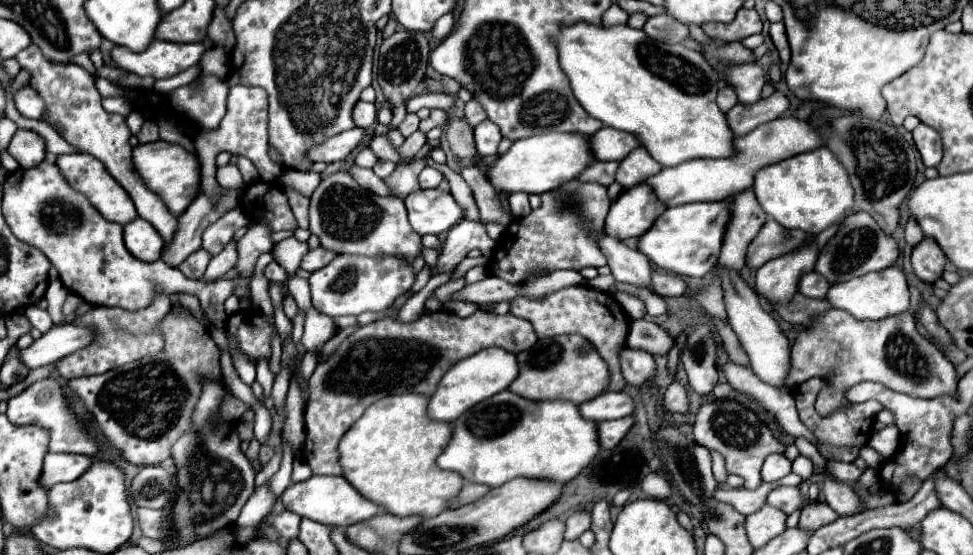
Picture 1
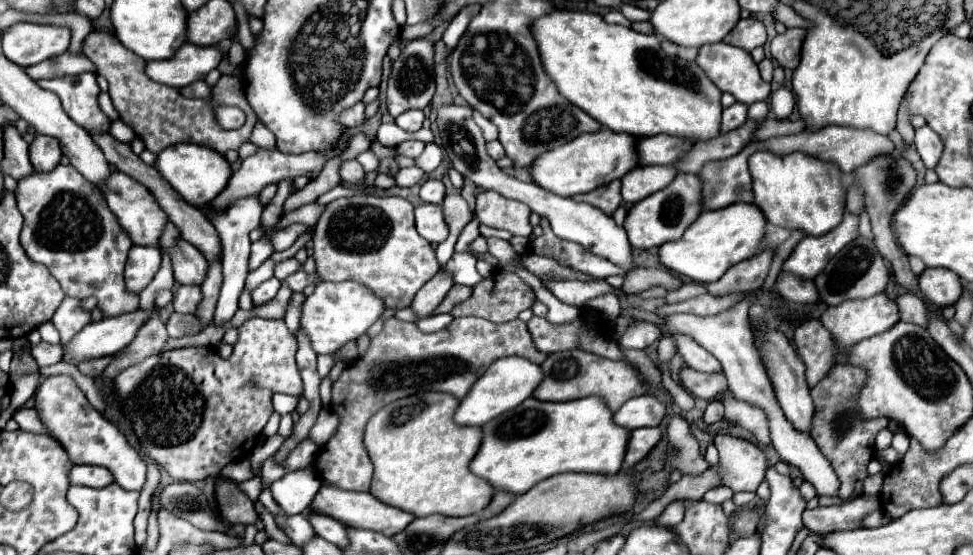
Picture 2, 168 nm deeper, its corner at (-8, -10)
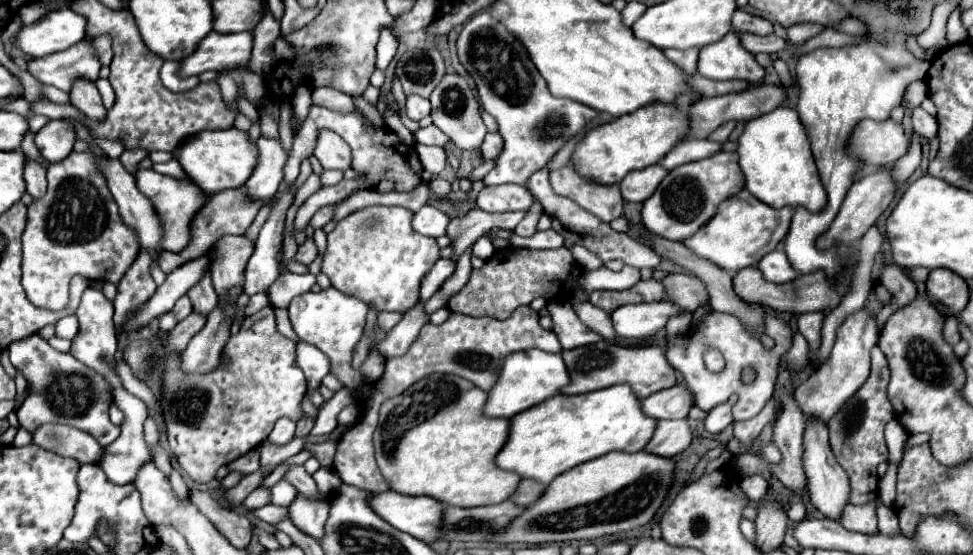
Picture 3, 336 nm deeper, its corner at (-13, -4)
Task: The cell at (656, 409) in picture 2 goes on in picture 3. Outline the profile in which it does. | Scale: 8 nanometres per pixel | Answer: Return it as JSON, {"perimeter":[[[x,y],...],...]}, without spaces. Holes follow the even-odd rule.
{"perimeter":[[[672,386],[642,400],[644,412],[656,420],[672,416],[688,416],[692,404],[694,404],[692,394],[684,386]]]}

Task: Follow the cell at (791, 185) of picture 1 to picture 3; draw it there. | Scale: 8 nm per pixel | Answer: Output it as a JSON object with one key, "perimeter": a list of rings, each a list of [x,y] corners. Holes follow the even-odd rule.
{"perimeter":[[[782,106],[748,120],[738,138],[736,152],[746,176],[746,190],[764,204],[772,208],[804,206],[810,212],[818,212],[826,206],[826,192],[818,178],[808,132],[796,110]]]}

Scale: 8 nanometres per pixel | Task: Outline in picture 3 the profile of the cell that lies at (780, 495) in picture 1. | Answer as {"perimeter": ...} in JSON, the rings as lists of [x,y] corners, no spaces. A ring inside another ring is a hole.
{"perimeter":[[[868,502],[864,506],[848,504],[842,514],[842,526],[852,532],[864,532],[864,534],[876,534],[876,502]]]}

